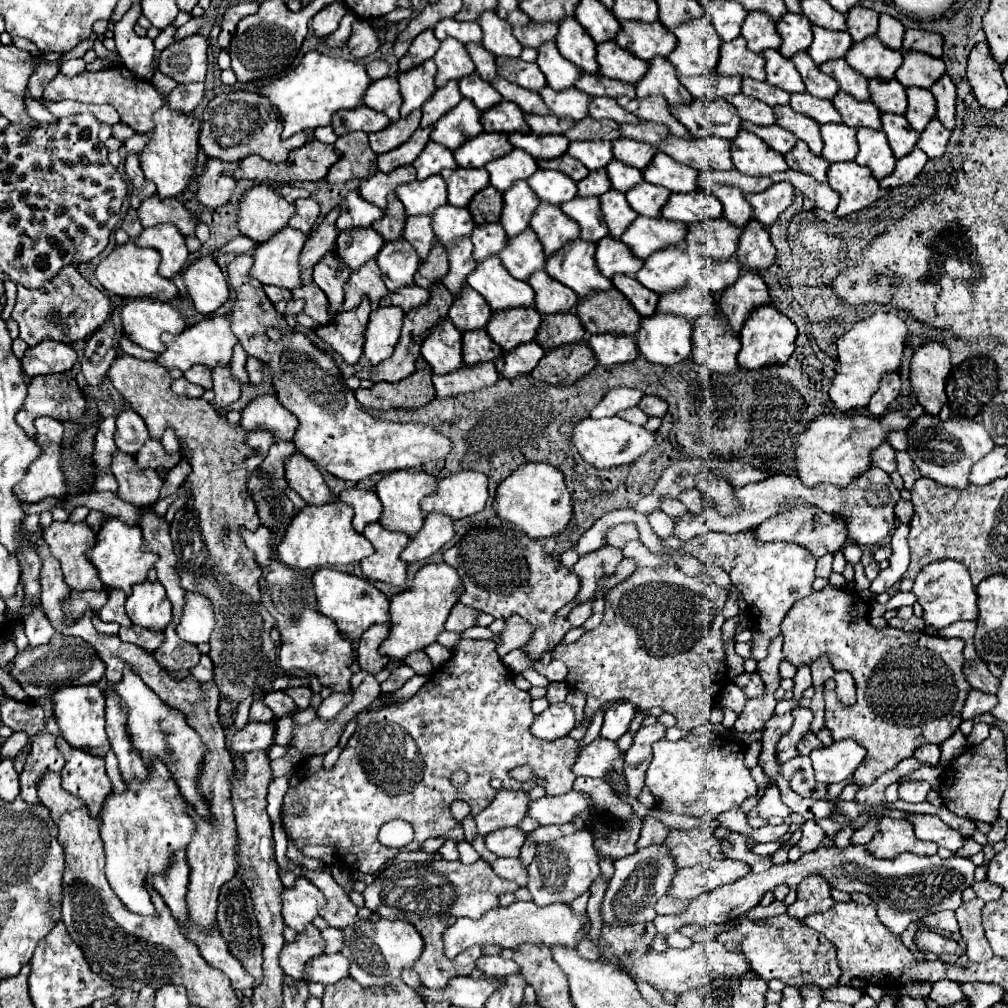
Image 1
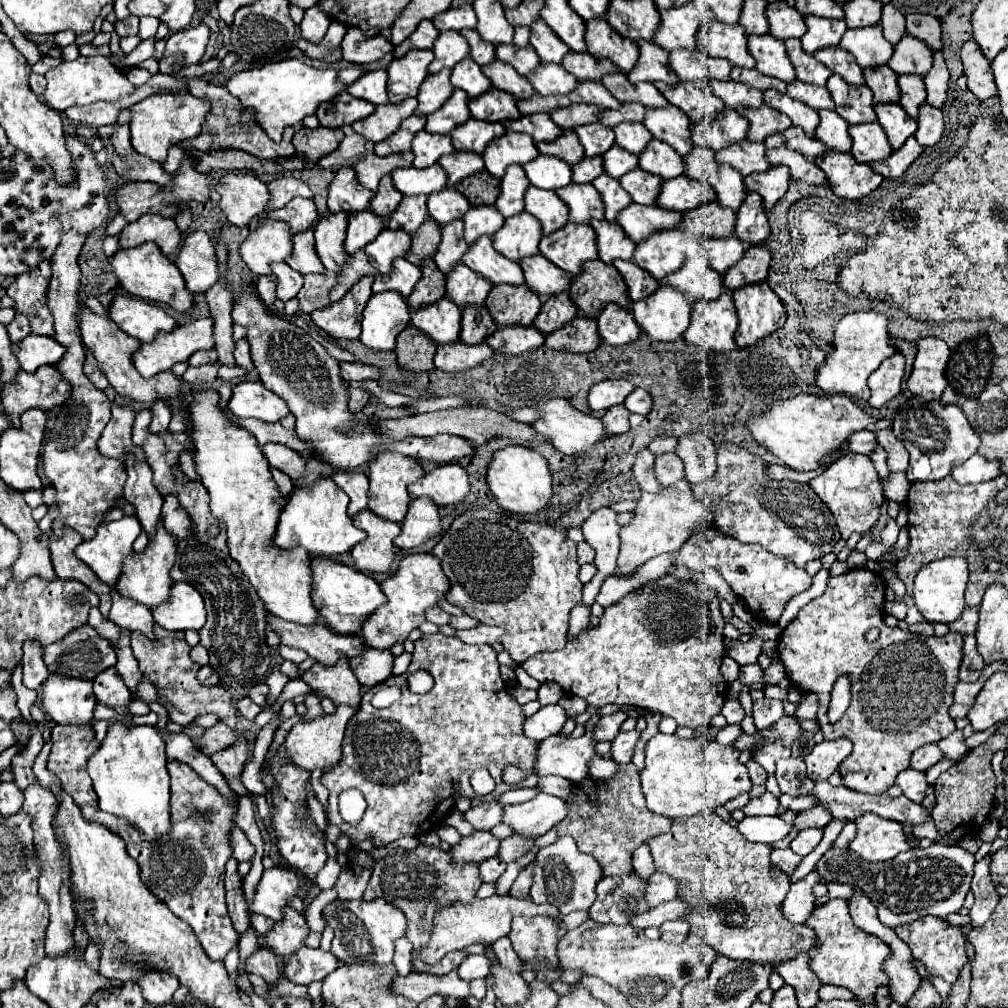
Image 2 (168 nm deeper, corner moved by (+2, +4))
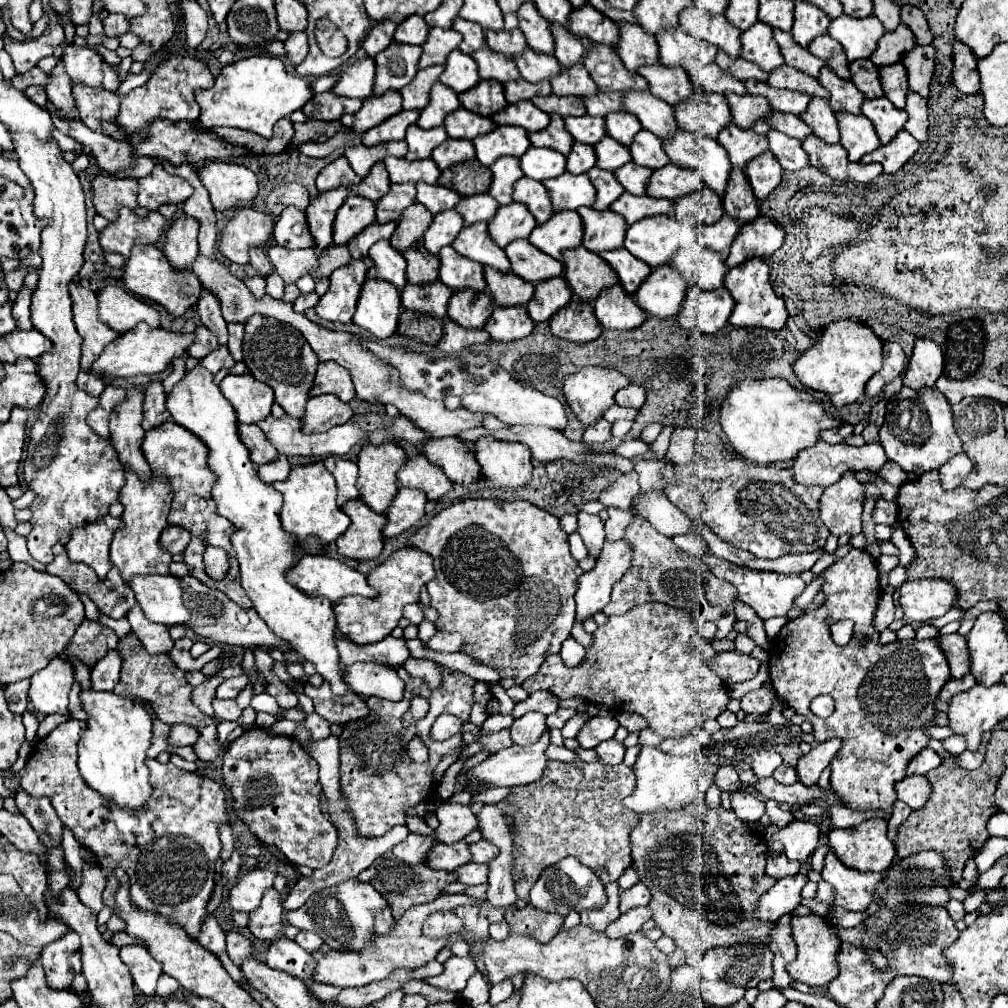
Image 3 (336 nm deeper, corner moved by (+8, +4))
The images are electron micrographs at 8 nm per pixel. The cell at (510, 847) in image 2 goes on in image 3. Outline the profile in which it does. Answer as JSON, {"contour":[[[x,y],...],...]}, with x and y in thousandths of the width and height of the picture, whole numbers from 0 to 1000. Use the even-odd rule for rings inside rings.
{"contour":[[[476,833],[472,837],[466,837],[466,845],[468,845],[468,855],[488,855],[494,849],[494,841],[484,835],[484,833]]]}

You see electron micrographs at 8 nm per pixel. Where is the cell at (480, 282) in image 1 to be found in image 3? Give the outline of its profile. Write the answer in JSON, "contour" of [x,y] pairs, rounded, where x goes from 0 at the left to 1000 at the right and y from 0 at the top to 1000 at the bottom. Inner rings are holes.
{"contour":[[[480,220],[458,226],[456,234],[452,234],[452,238],[448,240],[448,246],[470,260],[476,260],[478,264],[488,264],[496,270],[506,270],[502,250],[498,246],[492,246],[492,240],[484,234],[484,226]]]}

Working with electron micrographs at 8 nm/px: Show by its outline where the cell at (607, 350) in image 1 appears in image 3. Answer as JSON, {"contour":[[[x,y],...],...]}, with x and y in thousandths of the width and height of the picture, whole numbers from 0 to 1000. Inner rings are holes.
{"contour":[[[615,282],[599,286],[589,300],[591,315],[599,325],[613,325],[613,327],[627,327],[635,323],[641,313],[635,310],[629,294],[623,294]]]}

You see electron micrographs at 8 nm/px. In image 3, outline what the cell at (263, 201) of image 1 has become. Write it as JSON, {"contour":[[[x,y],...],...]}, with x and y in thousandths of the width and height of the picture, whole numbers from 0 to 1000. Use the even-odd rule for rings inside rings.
{"contour":[[[206,161],[196,169],[196,175],[208,190],[212,208],[226,208],[248,200],[256,192],[256,179],[250,169],[238,163]]]}

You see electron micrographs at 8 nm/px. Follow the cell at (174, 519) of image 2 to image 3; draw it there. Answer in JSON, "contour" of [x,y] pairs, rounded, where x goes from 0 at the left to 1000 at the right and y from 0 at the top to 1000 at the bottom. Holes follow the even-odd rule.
{"contour":[[[165,522],[161,532],[159,532],[159,540],[163,540],[163,544],[167,544],[167,548],[173,550],[181,550],[185,546],[188,538],[188,528],[177,522]]]}

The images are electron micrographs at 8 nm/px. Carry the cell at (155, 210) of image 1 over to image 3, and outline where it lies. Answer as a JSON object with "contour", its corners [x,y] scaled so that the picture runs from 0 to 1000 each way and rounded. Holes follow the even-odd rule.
{"contour":[[[97,173],[91,177],[93,206],[105,218],[115,218],[119,206],[133,208],[137,204],[137,181],[133,177],[111,177],[107,173]]]}

